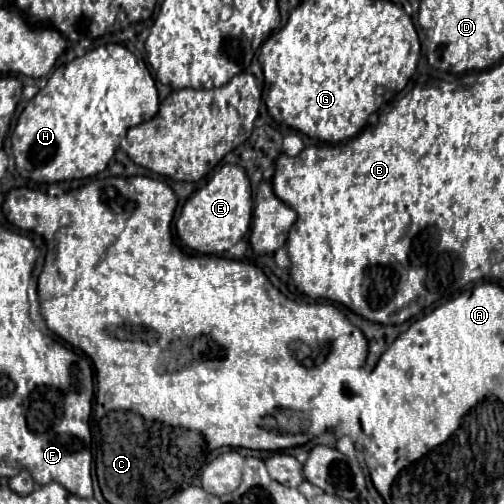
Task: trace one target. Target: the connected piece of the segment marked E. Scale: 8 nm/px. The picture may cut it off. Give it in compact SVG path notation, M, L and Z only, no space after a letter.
M223 164L211 174L207 184L185 202L175 230L181 243L195 252L223 254L245 236L251 218L253 200L247 172L237 164Z

